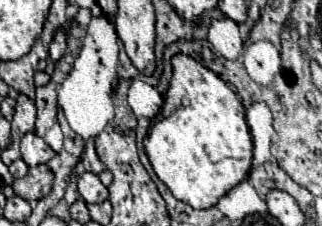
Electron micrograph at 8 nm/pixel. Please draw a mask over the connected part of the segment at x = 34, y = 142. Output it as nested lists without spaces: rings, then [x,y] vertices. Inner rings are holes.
[[[34,132],[22,136],[20,152],[22,152],[22,160],[24,160],[28,166],[46,164],[46,162],[54,156],[54,150],[44,142],[44,138],[40,138],[40,136],[34,134]]]

